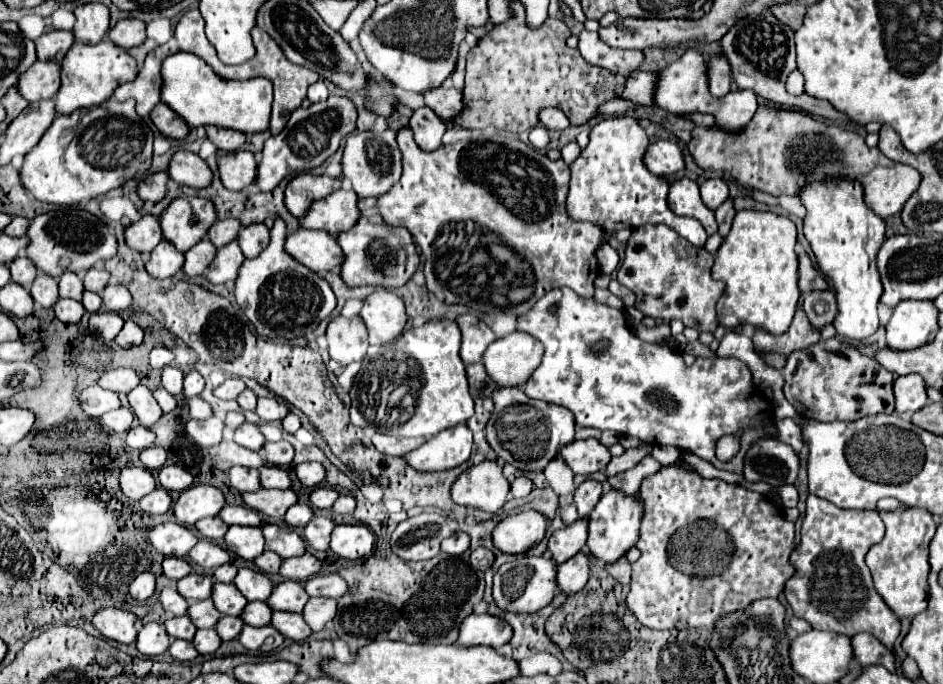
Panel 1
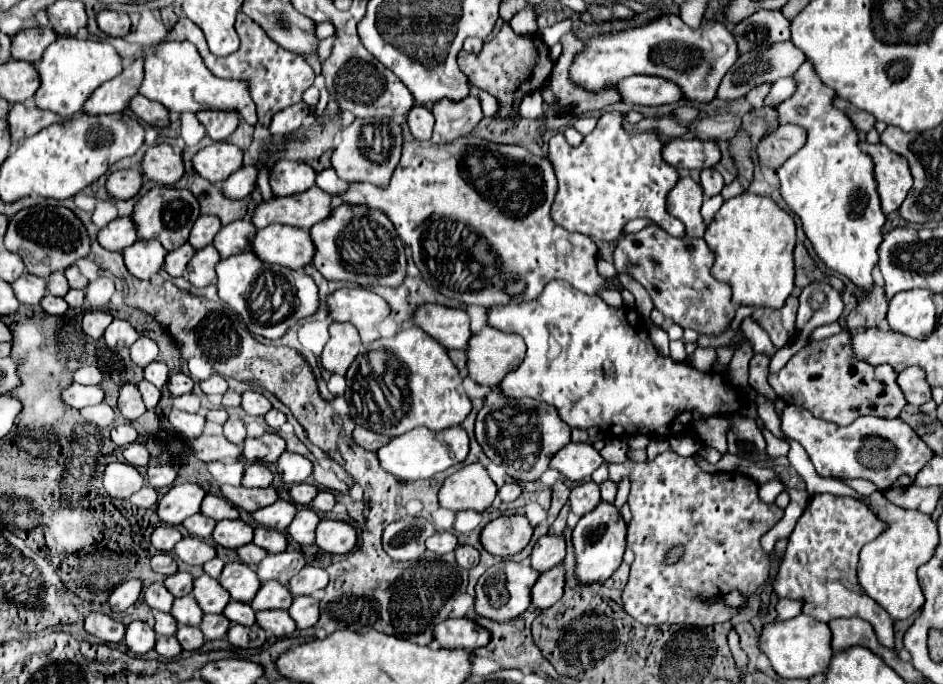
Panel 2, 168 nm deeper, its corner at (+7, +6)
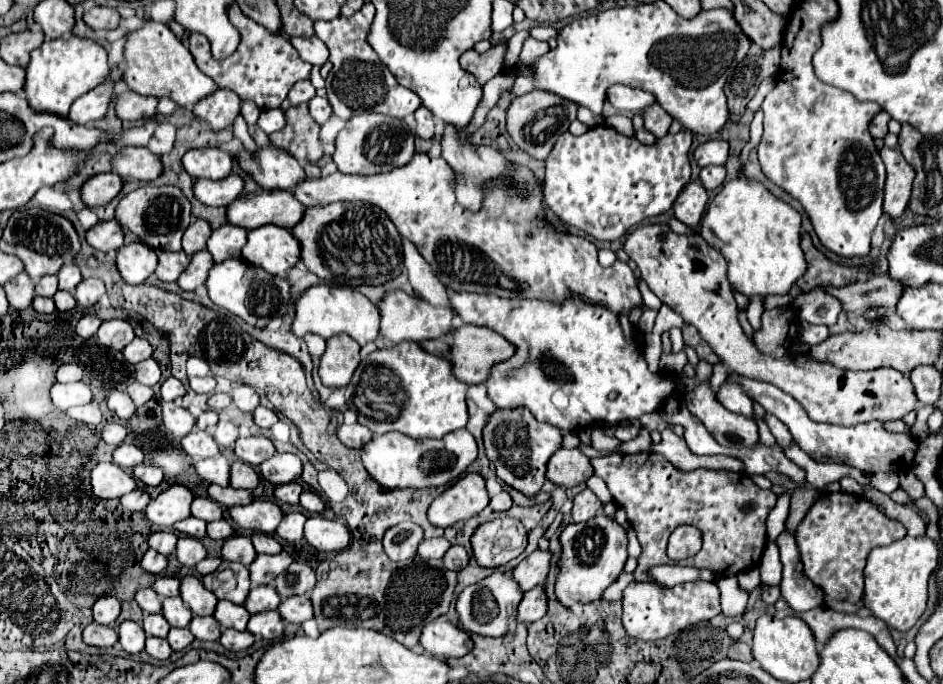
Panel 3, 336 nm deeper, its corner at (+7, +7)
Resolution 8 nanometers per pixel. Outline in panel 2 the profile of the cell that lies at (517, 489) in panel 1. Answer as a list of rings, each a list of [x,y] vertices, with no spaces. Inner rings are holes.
[[[506,482],[500,490],[498,490],[498,496],[502,502],[514,502],[518,496],[522,494],[520,486],[516,482]]]

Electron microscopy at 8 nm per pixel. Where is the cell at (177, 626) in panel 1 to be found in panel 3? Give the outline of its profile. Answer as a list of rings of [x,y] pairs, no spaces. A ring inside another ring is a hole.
[[[156,613],[156,615],[146,615],[144,617],[144,631],[148,635],[154,635],[154,637],[166,637],[168,635],[168,629],[170,629],[170,623],[166,623],[166,619]]]

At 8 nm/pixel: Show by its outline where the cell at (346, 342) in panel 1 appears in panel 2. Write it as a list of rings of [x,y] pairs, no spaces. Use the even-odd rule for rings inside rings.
[[[330,324],[330,340],[324,346],[320,364],[330,374],[344,376],[360,352],[360,336],[352,324]]]

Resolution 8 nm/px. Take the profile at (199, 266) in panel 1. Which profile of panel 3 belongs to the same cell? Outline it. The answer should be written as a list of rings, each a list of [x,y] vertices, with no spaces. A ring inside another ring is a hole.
[[[160,251],[158,253],[158,269],[156,275],[162,281],[176,281],[182,271],[186,271],[190,263],[190,257],[184,251],[172,253],[172,251]]]

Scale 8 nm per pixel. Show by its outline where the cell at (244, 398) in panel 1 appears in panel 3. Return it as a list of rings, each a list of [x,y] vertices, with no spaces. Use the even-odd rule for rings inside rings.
[[[212,393],[212,397],[208,399],[208,405],[214,411],[222,411],[222,409],[226,409],[226,407],[232,405],[232,399],[230,399],[228,393]]]

